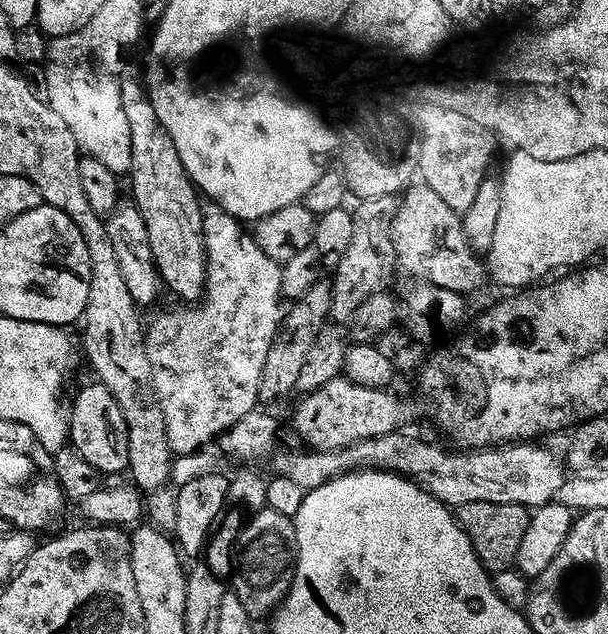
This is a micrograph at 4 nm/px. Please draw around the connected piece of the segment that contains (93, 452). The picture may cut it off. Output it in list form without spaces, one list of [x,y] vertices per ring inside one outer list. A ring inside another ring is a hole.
[[[90,381],[90,384],[79,393],[74,399],[74,404],[68,407],[68,439],[76,448],[84,461],[88,461],[88,465],[94,467],[95,472],[102,471],[122,471],[125,472],[129,468],[128,461],[128,429],[124,421],[124,413],[120,413],[120,405],[116,405],[116,397],[112,397],[112,393],[108,393],[108,389],[103,383]]]

